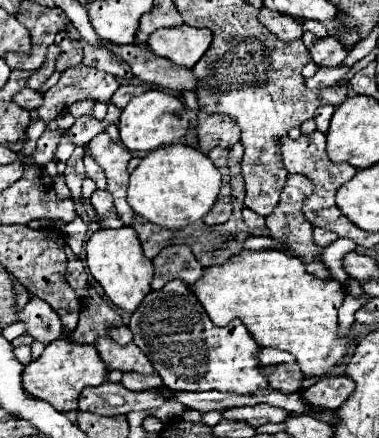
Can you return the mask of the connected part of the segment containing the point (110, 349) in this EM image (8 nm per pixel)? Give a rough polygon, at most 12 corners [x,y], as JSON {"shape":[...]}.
{"shape":[[99,337],[99,351],[107,371],[155,373],[151,361],[135,343],[117,345]]}

